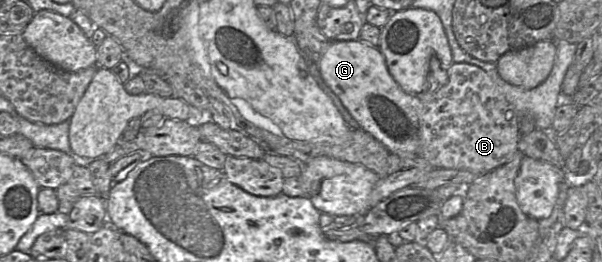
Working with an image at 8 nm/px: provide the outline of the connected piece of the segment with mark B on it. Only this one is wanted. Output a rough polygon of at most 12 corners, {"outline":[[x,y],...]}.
{"outline":[[453,63],[422,103],[419,155],[483,174],[519,117],[480,67]]}

